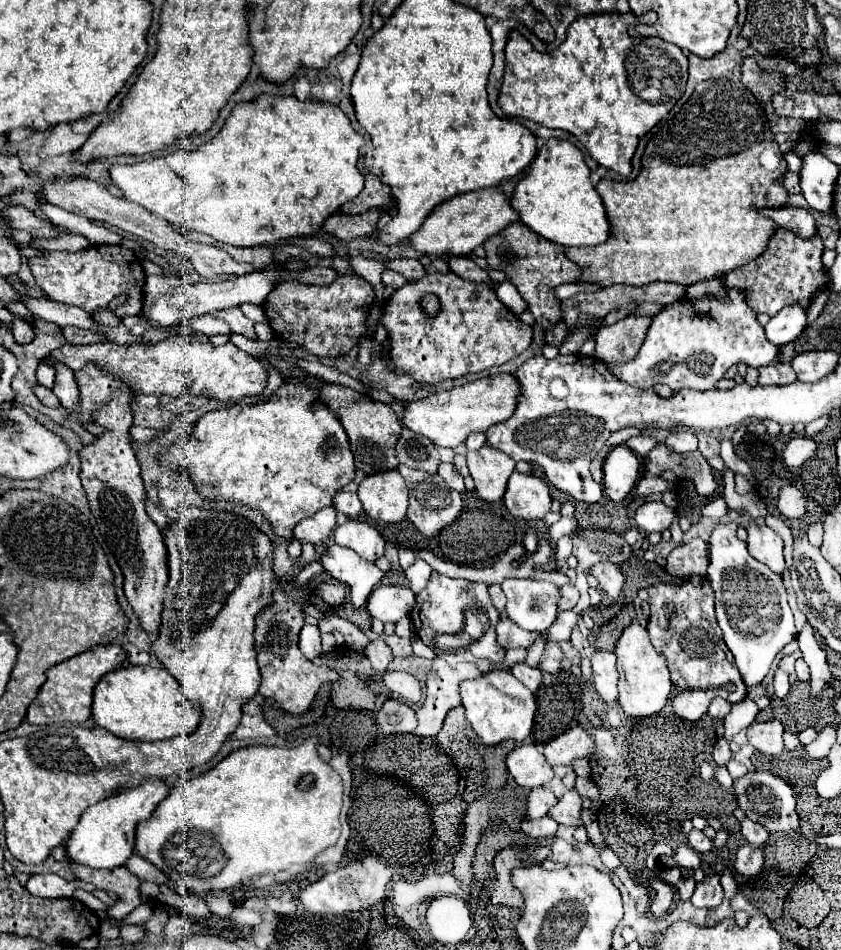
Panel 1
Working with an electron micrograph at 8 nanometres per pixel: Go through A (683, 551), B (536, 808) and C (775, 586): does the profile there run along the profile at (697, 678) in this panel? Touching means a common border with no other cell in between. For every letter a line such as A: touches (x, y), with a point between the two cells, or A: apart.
A: touches (694, 576)
B: apart
C: touches (722, 634)

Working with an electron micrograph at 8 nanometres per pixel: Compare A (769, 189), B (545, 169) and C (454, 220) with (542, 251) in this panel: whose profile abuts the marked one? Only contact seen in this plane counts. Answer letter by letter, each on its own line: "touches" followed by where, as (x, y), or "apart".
A: touches (573, 262)
B: touches (540, 234)
C: touches (499, 231)

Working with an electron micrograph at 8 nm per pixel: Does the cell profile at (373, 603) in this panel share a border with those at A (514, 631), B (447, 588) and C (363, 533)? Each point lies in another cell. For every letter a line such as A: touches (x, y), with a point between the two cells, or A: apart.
A: apart
B: touches (413, 605)
C: apart

